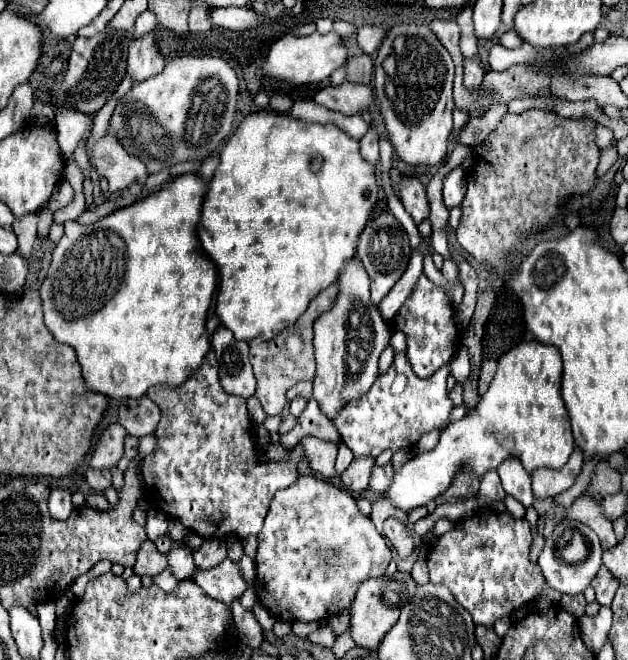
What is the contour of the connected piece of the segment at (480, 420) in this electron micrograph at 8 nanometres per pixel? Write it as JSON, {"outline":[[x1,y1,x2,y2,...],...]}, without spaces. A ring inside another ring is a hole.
{"outline":[[525,341,513,347,499,359,497,373,479,403,463,419,441,431,441,439,433,451,419,453,397,469,385,497,395,507,411,511,441,495,457,473,471,471,481,479,511,455,523,463,527,473,539,467,563,467,575,449,575,441,561,397,561,373,563,361,557,347,539,341]]}

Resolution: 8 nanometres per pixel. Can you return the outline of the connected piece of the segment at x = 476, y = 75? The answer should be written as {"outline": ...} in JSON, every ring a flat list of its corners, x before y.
{"outline":[[465,61,465,75,463,75,463,85,467,89,479,87,483,81,483,67,477,61]]}

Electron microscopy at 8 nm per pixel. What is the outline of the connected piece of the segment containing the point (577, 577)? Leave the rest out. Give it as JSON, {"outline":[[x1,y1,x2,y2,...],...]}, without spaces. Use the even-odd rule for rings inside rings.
{"outline":[[571,523,571,529,577,529,583,537,585,537,585,545,587,545,587,559,581,563,567,563,561,557,557,557,555,553,555,533,547,537,545,541,545,549,541,551,537,563,543,569,543,575,547,579,547,585,567,593,567,595,579,595,583,593,593,577,597,575,597,571,601,569,601,555,603,555,603,547,599,543,599,537,581,523]]}

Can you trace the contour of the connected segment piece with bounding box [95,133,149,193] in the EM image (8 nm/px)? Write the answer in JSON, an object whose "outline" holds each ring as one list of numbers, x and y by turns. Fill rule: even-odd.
{"outline":[[105,133,105,137,95,143,95,171,109,181,111,193,125,189,131,183,145,185,149,177,143,161,129,155,111,133]]}

